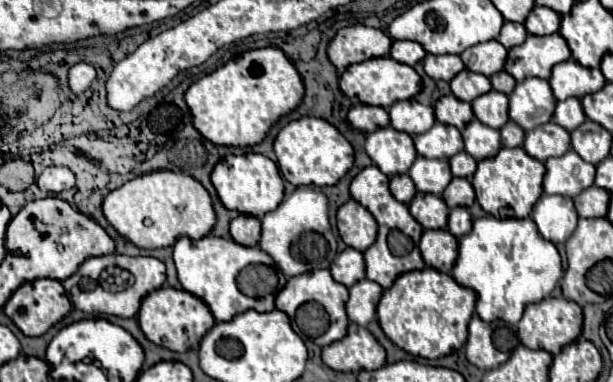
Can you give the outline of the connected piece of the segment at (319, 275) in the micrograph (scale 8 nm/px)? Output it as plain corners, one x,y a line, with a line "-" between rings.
312,270
300,276
294,276
286,282
282,294
278,294
276,298
276,308
286,312
290,318
294,318
296,310
304,304
304,302
318,302
324,306
324,310
330,316
330,328
322,334
322,346
328,346
336,340
342,340
346,336
346,326
348,326
348,316
346,316
346,308
344,304
348,302
348,288
342,286
340,282
334,282
334,278
330,278
330,270

